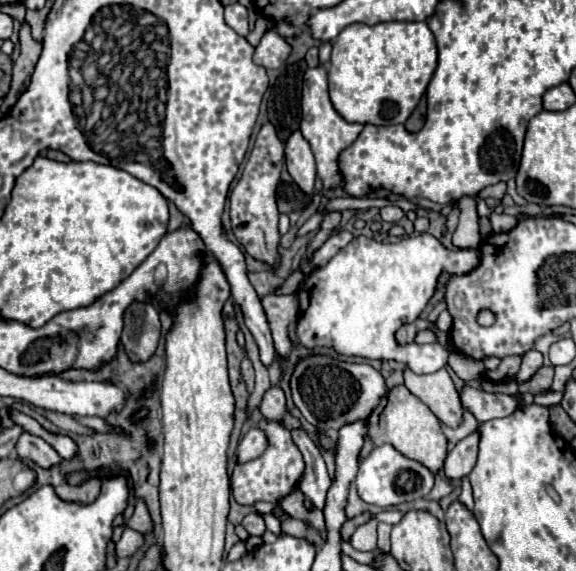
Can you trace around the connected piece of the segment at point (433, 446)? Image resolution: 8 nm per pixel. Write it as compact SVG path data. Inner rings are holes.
M395 386L383 396L377 412L373 412L373 416L367 420L367 430L375 446L391 444L403 456L409 456L411 460L421 462L431 472L437 472L445 462L447 438L441 432L441 424L437 416L417 396L413 396L405 386Z

